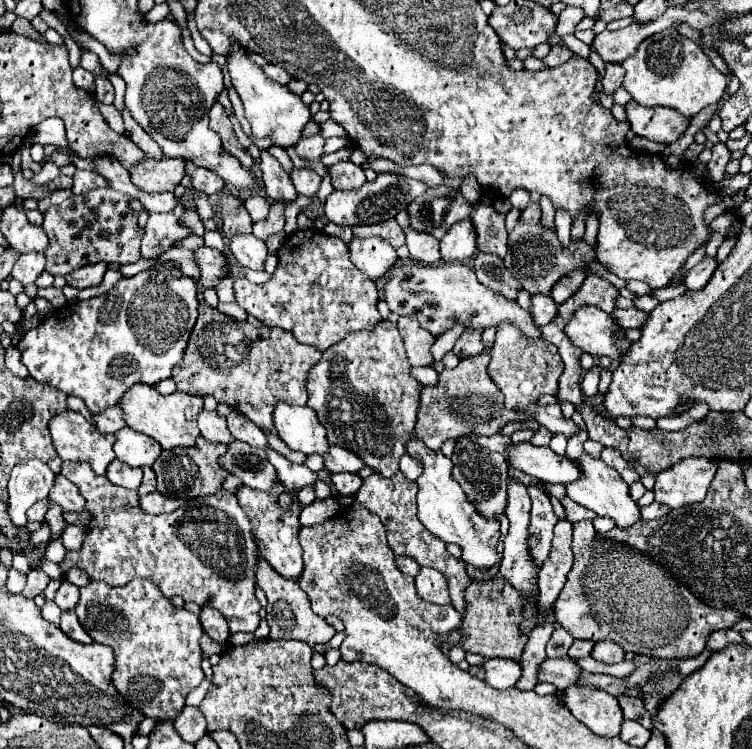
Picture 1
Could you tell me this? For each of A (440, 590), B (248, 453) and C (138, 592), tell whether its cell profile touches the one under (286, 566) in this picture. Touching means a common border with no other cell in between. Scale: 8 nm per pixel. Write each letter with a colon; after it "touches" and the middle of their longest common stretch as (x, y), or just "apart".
A: apart
B: touches (259, 490)
C: apart

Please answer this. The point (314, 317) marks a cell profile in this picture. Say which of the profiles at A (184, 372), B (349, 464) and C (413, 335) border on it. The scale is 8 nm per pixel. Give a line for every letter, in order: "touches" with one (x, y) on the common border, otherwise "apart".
A: touches (294, 336)
B: apart
C: apart

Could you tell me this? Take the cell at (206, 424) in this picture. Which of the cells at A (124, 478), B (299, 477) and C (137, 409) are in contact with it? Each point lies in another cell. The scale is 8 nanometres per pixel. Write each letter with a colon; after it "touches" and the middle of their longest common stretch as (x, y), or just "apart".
A: apart
B: apart
C: touches (197, 422)

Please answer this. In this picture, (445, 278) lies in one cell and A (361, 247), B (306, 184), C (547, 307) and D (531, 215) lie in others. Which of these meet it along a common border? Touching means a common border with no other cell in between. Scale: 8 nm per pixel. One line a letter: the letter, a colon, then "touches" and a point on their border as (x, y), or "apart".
A: touches (392, 268)
B: apart
C: touches (535, 322)
D: apart

